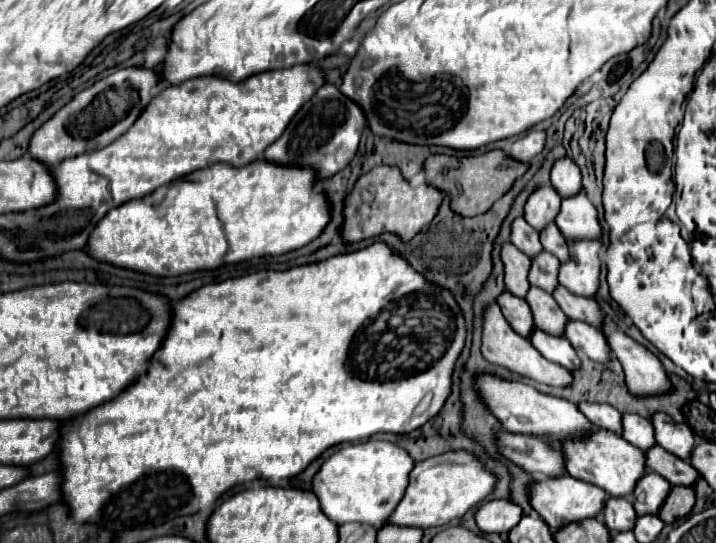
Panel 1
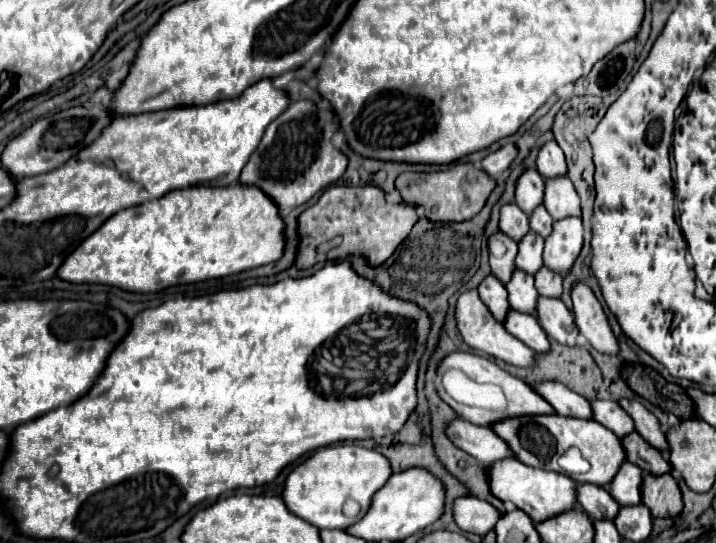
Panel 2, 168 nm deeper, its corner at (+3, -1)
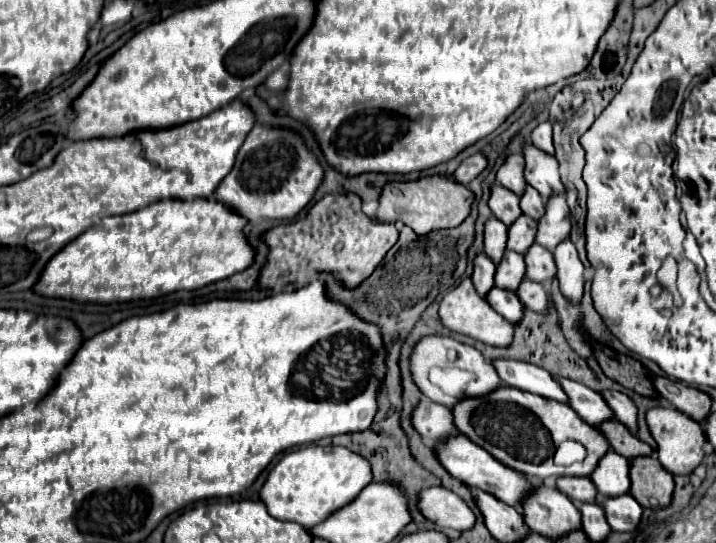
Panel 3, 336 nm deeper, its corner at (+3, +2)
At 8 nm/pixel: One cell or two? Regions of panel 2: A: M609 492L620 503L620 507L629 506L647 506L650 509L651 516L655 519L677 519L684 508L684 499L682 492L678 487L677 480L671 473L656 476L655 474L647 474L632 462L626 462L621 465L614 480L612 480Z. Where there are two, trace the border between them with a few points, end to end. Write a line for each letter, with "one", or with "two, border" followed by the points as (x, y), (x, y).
A: two, border (645, 473), (641, 481), (643, 503)

